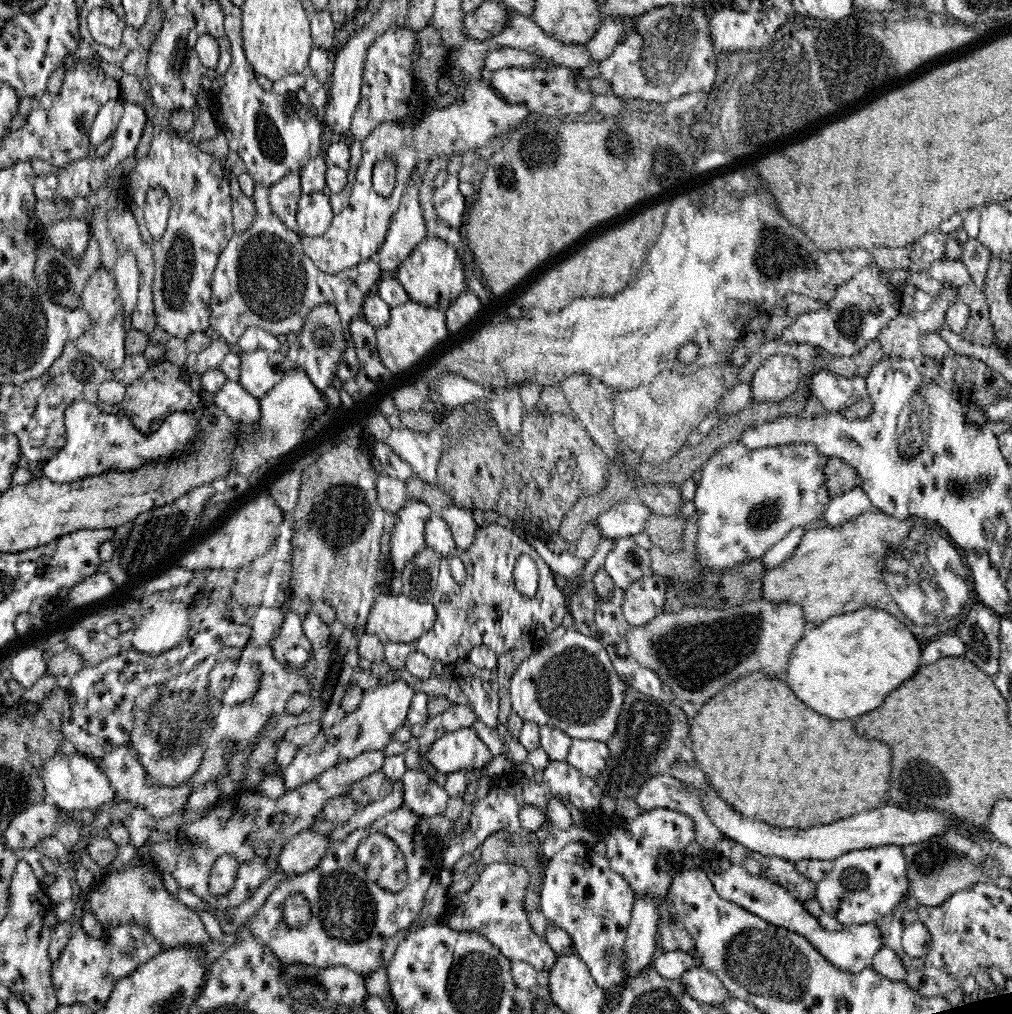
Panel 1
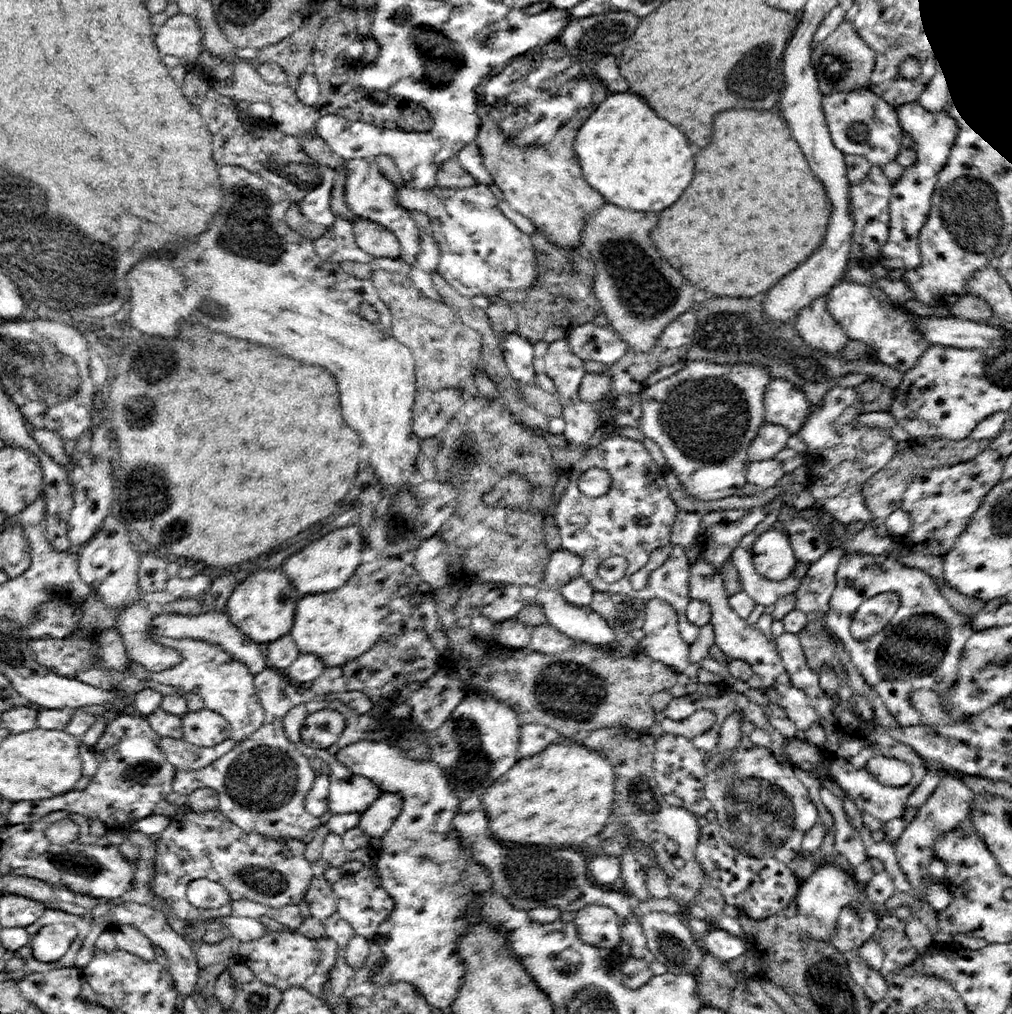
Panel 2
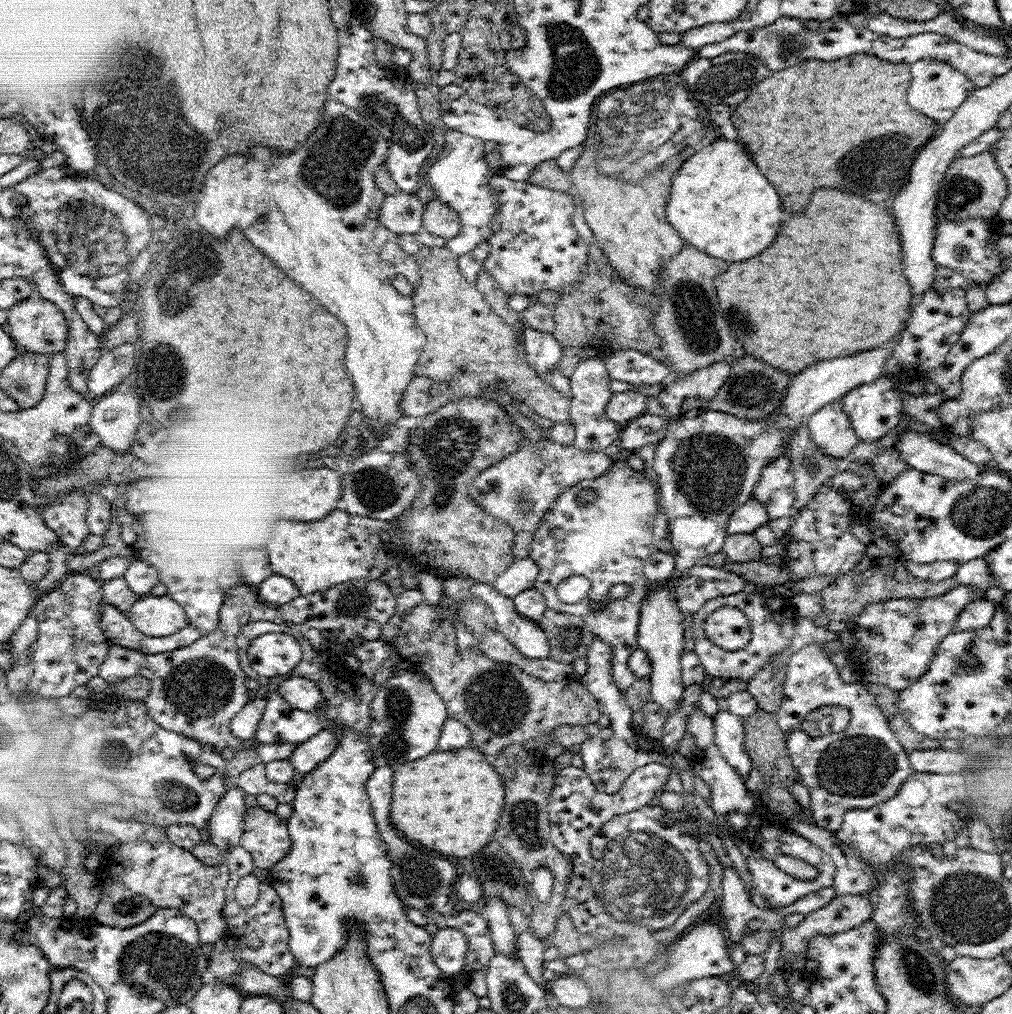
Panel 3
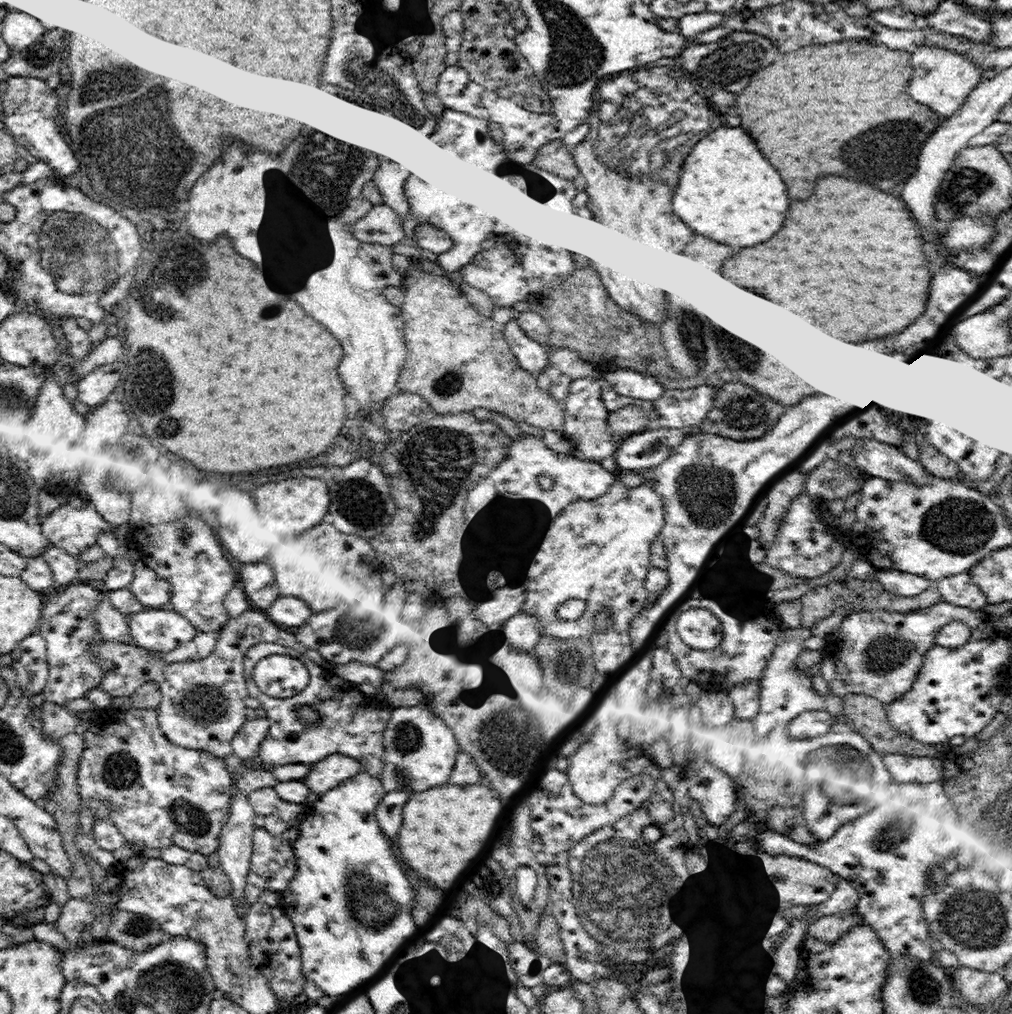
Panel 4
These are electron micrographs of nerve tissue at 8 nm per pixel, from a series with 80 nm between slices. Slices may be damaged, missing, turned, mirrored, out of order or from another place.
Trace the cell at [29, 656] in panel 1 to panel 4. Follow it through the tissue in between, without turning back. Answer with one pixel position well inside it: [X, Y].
[564, 1005]

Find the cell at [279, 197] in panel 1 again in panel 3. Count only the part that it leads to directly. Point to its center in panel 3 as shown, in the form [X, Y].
[117, 627]

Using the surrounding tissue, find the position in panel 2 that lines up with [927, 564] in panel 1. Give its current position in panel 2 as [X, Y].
[521, 93]

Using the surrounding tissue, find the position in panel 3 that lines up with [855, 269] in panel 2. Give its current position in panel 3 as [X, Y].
[890, 379]

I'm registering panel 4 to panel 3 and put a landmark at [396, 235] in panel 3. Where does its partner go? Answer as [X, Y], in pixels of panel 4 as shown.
[385, 248]

